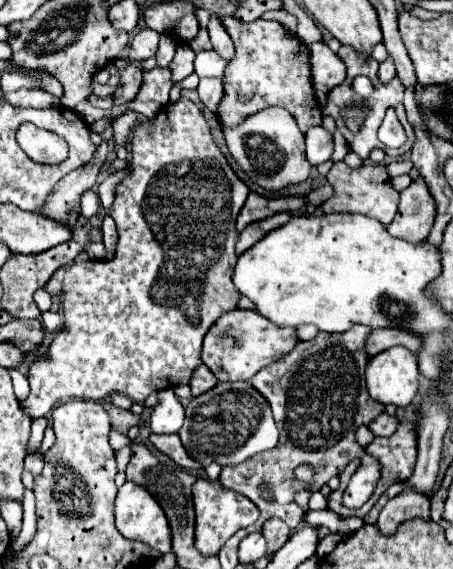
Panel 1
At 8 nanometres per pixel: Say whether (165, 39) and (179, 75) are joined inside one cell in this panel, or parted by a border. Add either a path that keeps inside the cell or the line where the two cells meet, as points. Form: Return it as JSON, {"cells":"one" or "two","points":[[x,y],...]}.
{"cells":"two","points":[[169,67],[169,65],[172,63],[172,60],[174,59],[177,45]]}

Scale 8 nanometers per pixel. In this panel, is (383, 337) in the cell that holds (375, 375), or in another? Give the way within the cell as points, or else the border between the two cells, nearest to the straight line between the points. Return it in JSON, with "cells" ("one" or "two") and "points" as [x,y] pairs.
{"cells":"two","points":[[371,359],[376,354],[389,350],[394,346],[403,346],[417,355]]}

